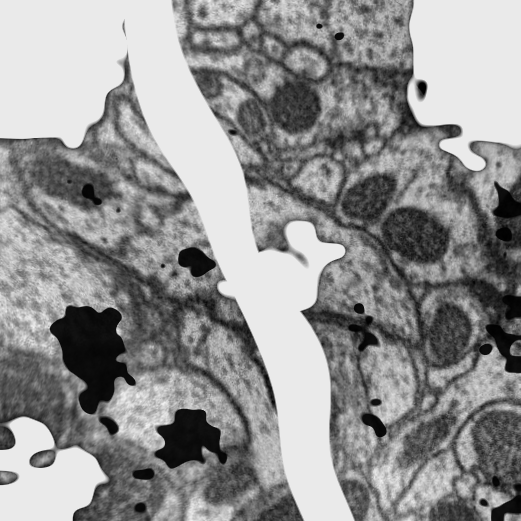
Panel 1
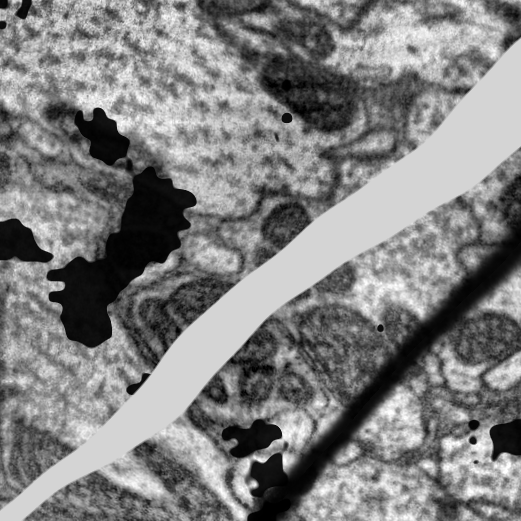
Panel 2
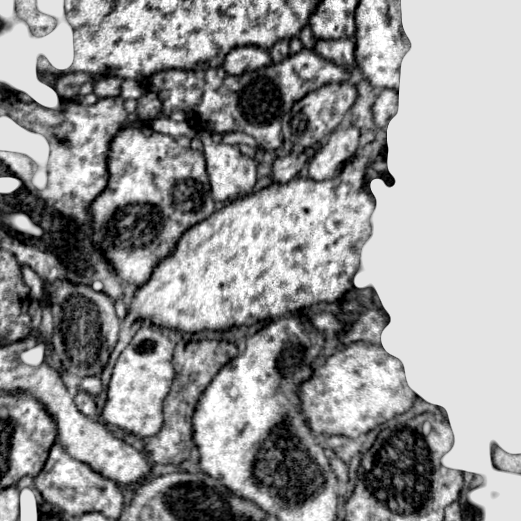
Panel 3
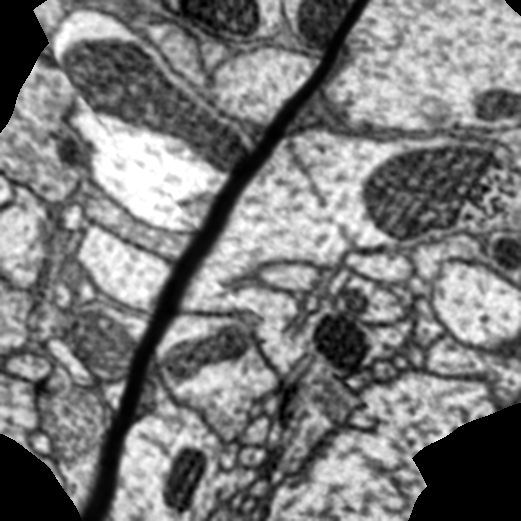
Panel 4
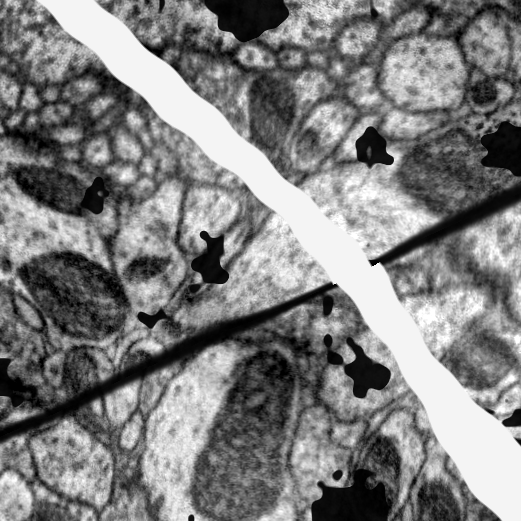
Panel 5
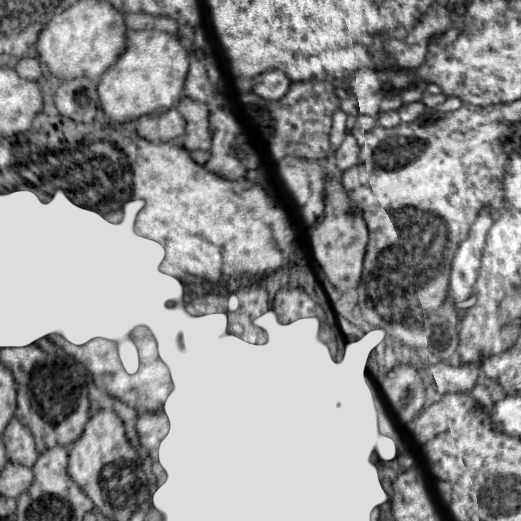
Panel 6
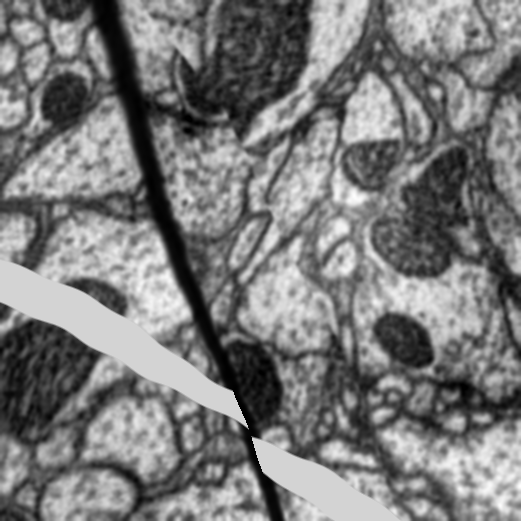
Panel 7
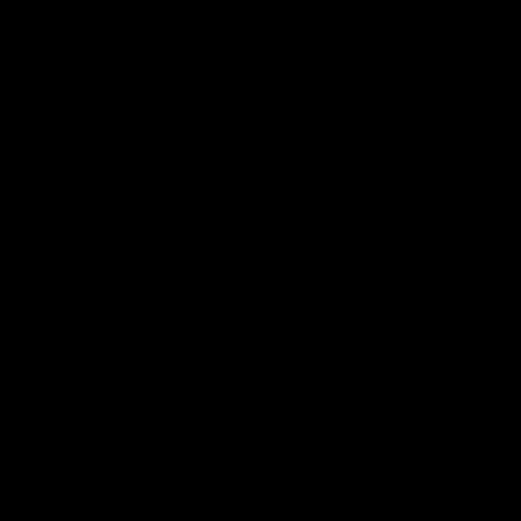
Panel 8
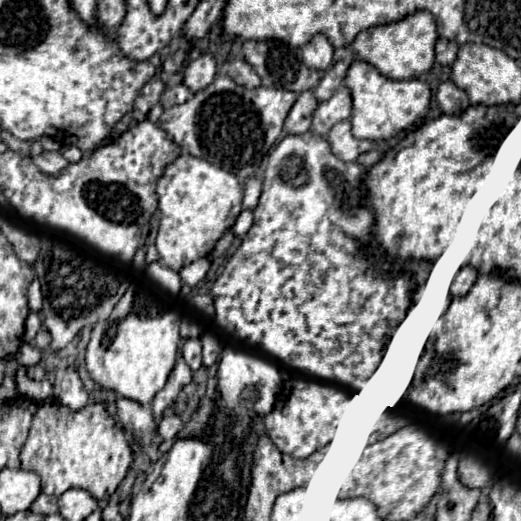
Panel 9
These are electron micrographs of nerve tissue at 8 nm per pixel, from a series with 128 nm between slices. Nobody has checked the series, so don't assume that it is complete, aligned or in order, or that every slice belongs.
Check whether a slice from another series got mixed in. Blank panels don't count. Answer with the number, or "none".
2

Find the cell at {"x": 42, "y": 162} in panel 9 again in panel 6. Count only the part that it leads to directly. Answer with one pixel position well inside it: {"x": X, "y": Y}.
{"x": 388, "y": 121}

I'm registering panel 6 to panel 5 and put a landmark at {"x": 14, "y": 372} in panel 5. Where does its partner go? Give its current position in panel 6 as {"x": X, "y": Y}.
{"x": 490, "y": 342}

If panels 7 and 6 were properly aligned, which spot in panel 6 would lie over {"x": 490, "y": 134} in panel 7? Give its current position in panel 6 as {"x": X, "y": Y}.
{"x": 468, "y": 364}

